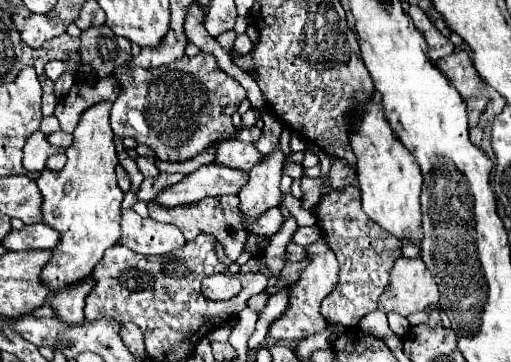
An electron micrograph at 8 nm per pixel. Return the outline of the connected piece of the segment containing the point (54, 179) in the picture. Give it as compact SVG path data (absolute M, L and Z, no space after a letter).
M99 102L85 110L73 132L75 140L65 150L65 168L59 172L43 170L37 180L43 196L41 222L61 234L59 244L53 248L51 260L41 272L41 282L51 292L65 290L85 280L103 258L105 250L115 246L121 236L119 220L123 190L117 186L115 178L115 166L119 160L113 144L113 130L109 126L109 110L109 102Z

